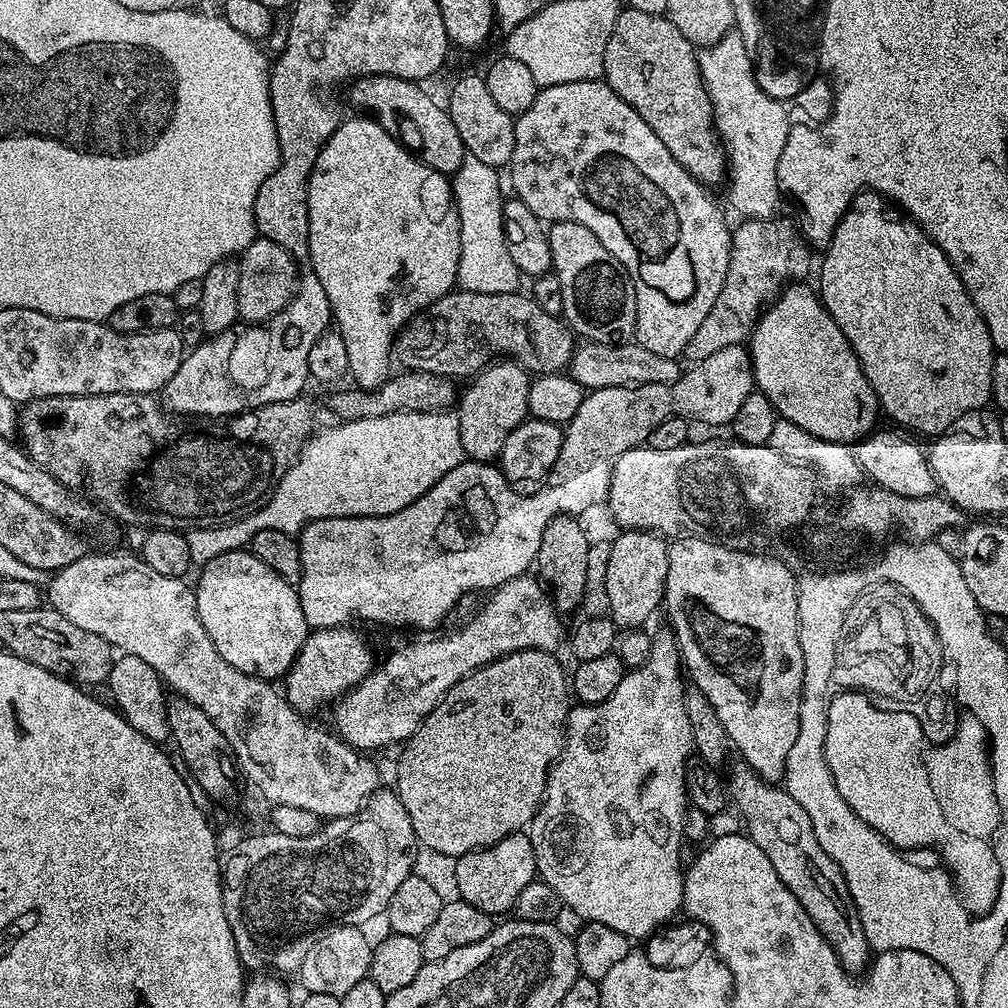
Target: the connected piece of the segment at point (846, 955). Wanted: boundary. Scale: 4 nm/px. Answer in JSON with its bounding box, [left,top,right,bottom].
[726,762,870,973]

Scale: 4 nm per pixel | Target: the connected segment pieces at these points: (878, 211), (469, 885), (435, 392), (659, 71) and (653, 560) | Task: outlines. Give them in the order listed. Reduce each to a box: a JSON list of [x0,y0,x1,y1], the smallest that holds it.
[[818,190,998,438],[456,830,538,918],[328,370,458,422],[603,7,726,186],[606,530,668,629]]

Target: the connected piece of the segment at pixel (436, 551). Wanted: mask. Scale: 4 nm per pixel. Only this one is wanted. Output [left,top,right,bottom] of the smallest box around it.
[298,344,754,629]

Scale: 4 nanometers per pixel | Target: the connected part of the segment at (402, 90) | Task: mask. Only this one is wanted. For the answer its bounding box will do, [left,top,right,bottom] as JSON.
[348,76,465,177]

